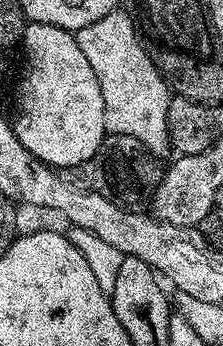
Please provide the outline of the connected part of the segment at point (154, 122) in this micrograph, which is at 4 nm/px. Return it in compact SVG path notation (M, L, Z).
M106 18L96 21L92 29L94 40L81 41L84 58L88 58L92 70L96 70L100 94L104 94L106 127L111 133L136 137L153 156L165 157L165 152L171 151L168 106L172 99L172 89L141 43L122 44L120 37L110 36L110 22Z

